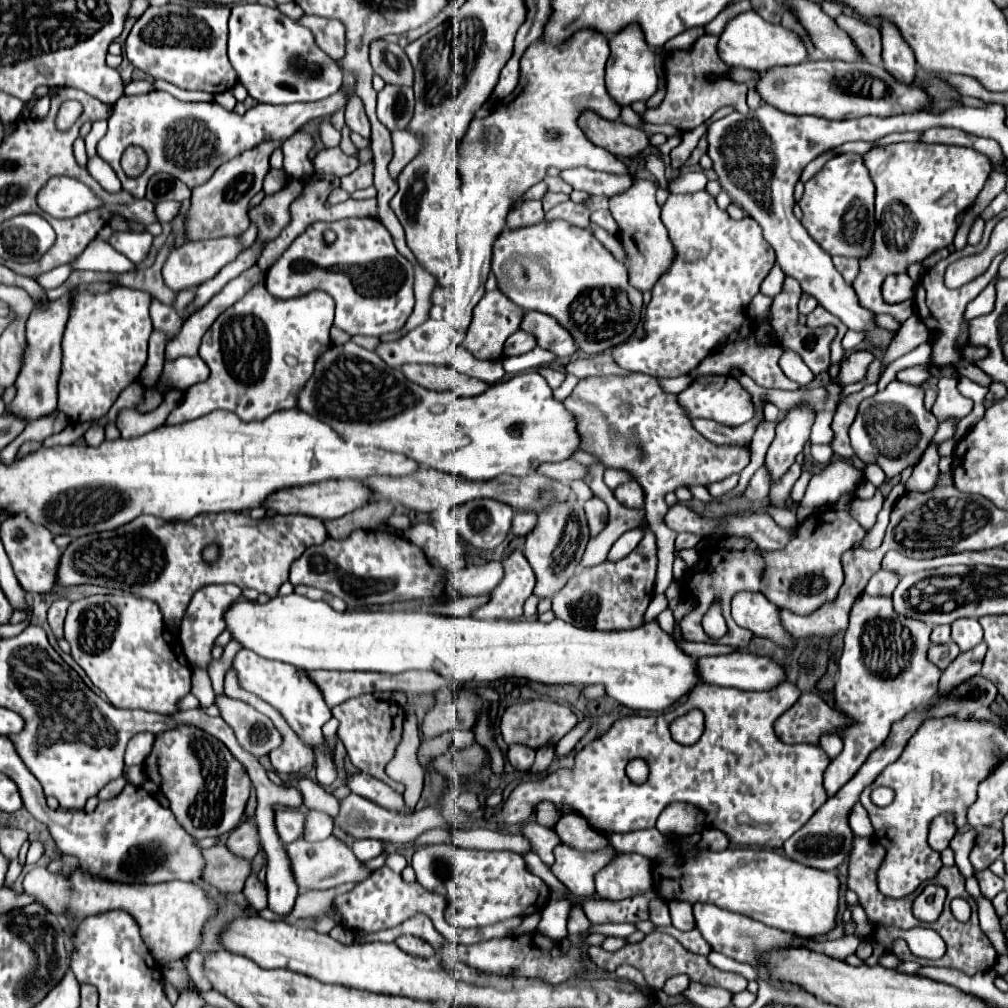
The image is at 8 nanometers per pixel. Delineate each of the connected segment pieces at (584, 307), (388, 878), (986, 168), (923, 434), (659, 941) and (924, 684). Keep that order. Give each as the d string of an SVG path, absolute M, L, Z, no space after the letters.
M541 221L525 229L505 229L493 245L493 265L491 271L499 281L499 291L507 295L515 305L523 309L535 309L557 319L571 337L579 351L587 355L609 351L635 335L637 325L641 323L643 293L629 283L629 273L625 263L617 261L593 233L569 225L567 221Z
M381 867L377 871L371 873L371 877L363 883L363 885L355 885L355 889L351 889L349 893L343 893L335 899L335 905L339 905L339 911L341 911L341 917L343 917L343 925L351 931L367 931L367 933L375 933L375 931L383 931L383 929L389 929L389 927L395 927L403 921L407 921L409 917L415 917L419 913L427 915L435 929L451 943L463 943L463 945L471 945L471 943L479 943L479 941L485 941L485 939L493 939L493 937L505 937L509 935L511 929L515 929L519 925L519 919L513 917L513 919L505 919L505 921L499 921L495 925L487 925L481 929L459 929L459 927L453 927L451 923L447 923L445 919L445 913L443 913L443 897L439 895L433 895L433 893L427 893L419 883L405 883L401 879L401 875L393 873L389 867Z
M919 141L875 147L863 155L863 161L865 161L865 167L877 189L875 219L879 221L879 229L875 231L875 253L861 261L861 271L859 271L853 287L859 297L861 307L869 309L875 315L889 313L899 323L903 323L913 315L913 301L903 301L903 303L895 303L895 305L885 303L881 297L883 279L891 273L903 273L911 261L923 261L929 253L949 247L953 243L953 237L957 231L957 223L955 223L957 213L961 213L975 201L977 193L981 191L981 187L993 167L991 167L989 157L975 149L957 147L957 145L929 145L929 143L919 143Z
M891 381L885 391L875 393L859 405L857 419L849 429L855 455L865 463L879 465L889 479L901 475L907 467L919 463L919 457L931 443L939 421L923 407L923 387Z
M651 933L641 943L625 945L625 949L619 949L615 953L605 951L603 947L589 947L587 955L589 955L589 959L597 967L601 967L605 971L615 971L617 965L623 965L623 963L637 967L643 973L643 977L645 977L645 981L647 981L647 985L651 989L663 989L665 981L669 977L673 977L673 975L679 975L679 973L687 973L691 977L691 981L699 981L703 985L717 985L717 987L723 987L723 989L727 989L731 993L739 993L739 991L747 989L747 979L743 975L739 975L739 973L725 973L725 971L719 971L719 969L711 967L707 963L707 957L695 955L695 953L687 951L679 941L675 941L667 933Z
M863 593L863 597L855 601L835 679L835 703L845 715L855 719L855 725L843 731L845 747L825 771L825 791L829 797L859 771L869 753L885 741L895 721L925 707L927 701L935 697L941 669L927 661L925 641L929 641L925 625L897 615L889 597L867 597L867 593Z

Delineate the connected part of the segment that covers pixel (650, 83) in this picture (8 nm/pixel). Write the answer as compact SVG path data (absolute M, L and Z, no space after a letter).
M637 23L623 27L609 39L611 57L607 61L607 91L619 105L631 105L639 99L649 99L657 89L657 73L655 73L655 53L647 45L643 31Z

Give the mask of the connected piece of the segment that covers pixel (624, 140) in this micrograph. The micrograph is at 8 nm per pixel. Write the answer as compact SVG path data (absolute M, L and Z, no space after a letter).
M585 109L579 115L577 123L591 143L609 149L617 157L639 155L645 147L649 147L647 135L641 129L625 125L621 119L607 121L599 117L595 111Z

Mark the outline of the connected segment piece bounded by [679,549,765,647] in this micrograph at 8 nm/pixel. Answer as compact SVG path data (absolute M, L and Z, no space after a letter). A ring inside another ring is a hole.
M713 549L703 553L703 557L697 561L697 565L693 565L687 571L683 589L691 595L689 603L693 605L691 613L687 613L681 621L679 621L679 629L683 635L683 641L703 641L703 643L719 643L719 645L733 645L733 647L747 647L753 639L753 633L749 629L739 627L733 617L731 617L731 599L741 593L741 591L753 591L753 593L761 593L763 591L763 575L765 575L765 563L761 559L761 555L757 551L729 551L729 549ZM715 597L721 597L721 607L723 607L723 615L727 619L727 635L719 641L713 641L705 635L703 627L701 627L701 619L705 615L705 611L709 609L709 605L713 603Z

